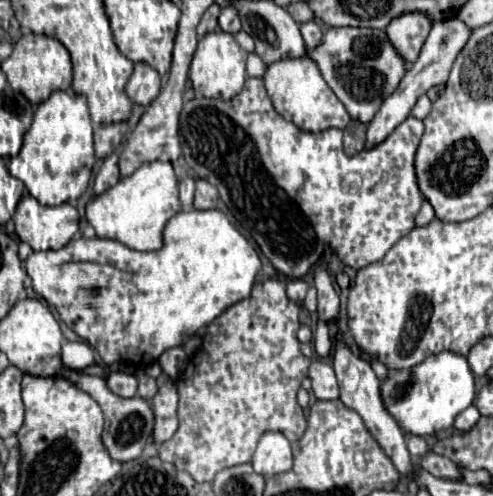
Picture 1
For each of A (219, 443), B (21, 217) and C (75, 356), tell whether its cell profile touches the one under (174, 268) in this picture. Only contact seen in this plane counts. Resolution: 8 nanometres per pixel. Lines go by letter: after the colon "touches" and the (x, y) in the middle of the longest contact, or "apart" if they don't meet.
A: touches (230, 306)
B: touches (54, 250)
C: touches (92, 348)

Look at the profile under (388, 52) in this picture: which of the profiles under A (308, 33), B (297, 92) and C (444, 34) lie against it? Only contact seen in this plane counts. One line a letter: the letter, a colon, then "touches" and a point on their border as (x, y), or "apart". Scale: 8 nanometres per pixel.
A: touches (320, 41)
B: touches (329, 86)
C: touches (387, 96)

